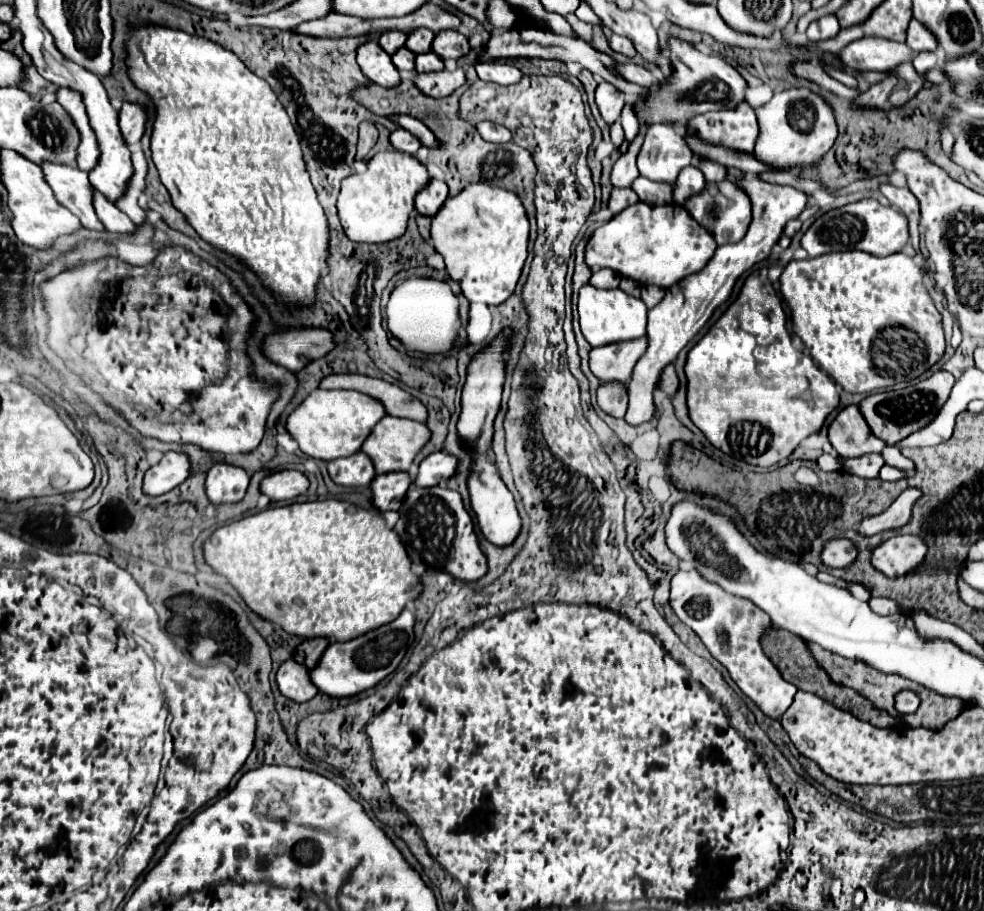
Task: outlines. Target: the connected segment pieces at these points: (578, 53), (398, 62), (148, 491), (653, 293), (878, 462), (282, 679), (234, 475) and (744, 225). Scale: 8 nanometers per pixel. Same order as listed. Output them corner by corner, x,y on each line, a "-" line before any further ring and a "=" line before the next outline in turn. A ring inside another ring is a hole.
516,27
516,29
510,29
506,33
492,35
484,53
480,55
480,59
482,57
494,57
494,59
500,59
500,57
542,57
542,59
558,59
564,63
576,61
582,67
586,67
588,71
592,71
594,75
600,75
604,81
618,87
626,95
626,101
642,101
650,93
646,87
634,85
634,83
626,81
622,75
618,75
616,61
610,55
594,49
590,43
580,41
580,39
572,39
572,37
560,37
560,35
548,33
544,29
538,29
538,27
=
402,47
392,55
392,63
398,67
398,71
414,71
414,53
=
174,451
166,453
160,463
156,463
144,473
144,481
142,481
144,495
156,497
174,489
188,477
188,469
190,469
190,463
186,455
174,453
=
642,287
642,301
652,309
652,307
656,307
662,301
664,293
666,291
660,289
660,287
=
838,455
838,461
840,461
844,471
848,471
852,475
866,477
866,479
878,477
880,467
884,465
882,455
864,455
864,457
854,457
854,459
844,459
=
288,659
280,665
276,673
276,683
278,683
280,693
296,703
310,701
316,695
316,687
308,683
308,669
296,663
294,659
=
216,463
206,473
206,495
210,503
238,503
248,487
248,473
228,463
=
728,179
720,183
706,183
706,187
694,195
690,195
684,201
684,209
710,233
718,233
718,245
726,243
738,243
750,225
750,199
744,195
744,191
730,183

